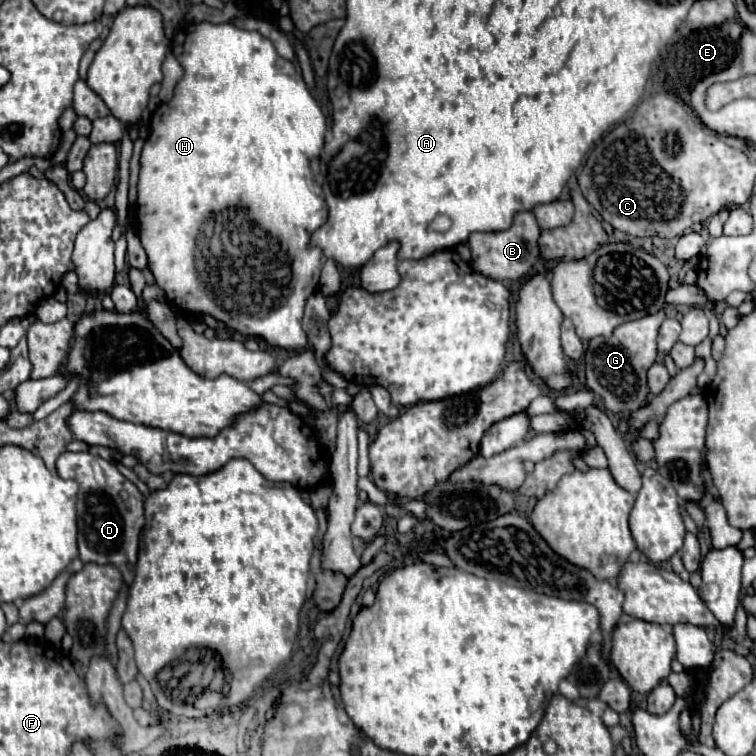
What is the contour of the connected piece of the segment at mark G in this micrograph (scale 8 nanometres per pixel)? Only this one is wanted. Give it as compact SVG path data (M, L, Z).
M661 309L655 315L647 315L643 319L619 325L611 337L591 339L589 349L585 353L587 387L593 393L601 395L605 409L609 413L625 417L649 403L647 369L655 363L657 357L657 333L663 319L665 319L665 311Z

